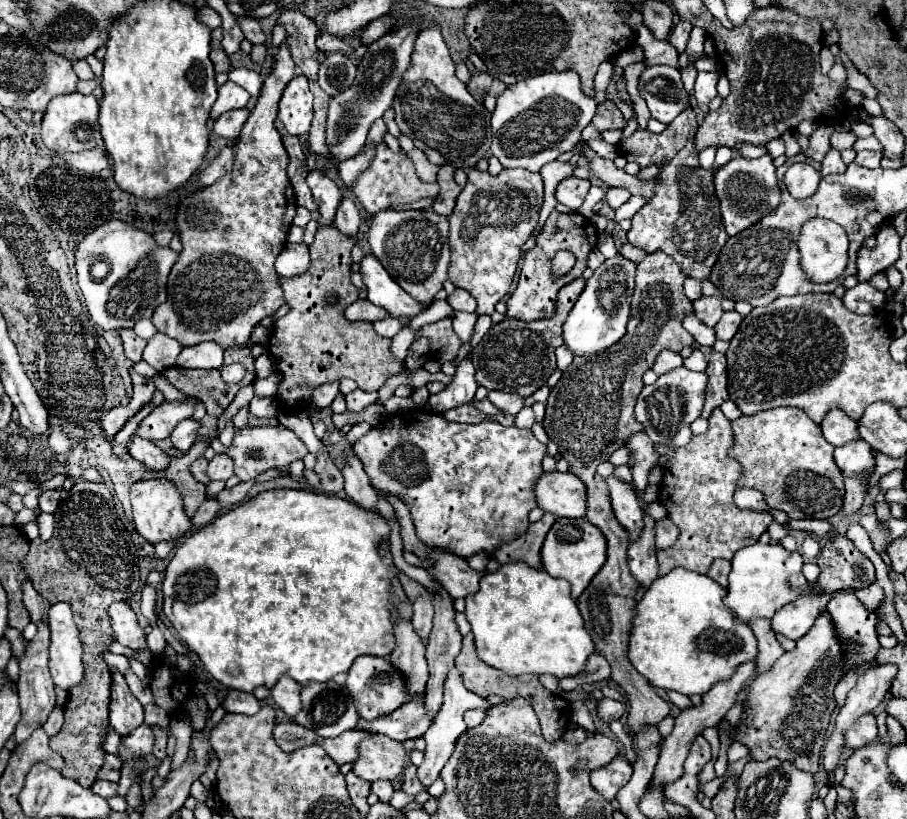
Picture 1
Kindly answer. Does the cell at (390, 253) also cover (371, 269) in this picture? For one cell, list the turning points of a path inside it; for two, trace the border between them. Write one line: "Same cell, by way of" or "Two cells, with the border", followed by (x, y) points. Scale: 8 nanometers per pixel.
Two cells, with the border (373, 255), (378, 258), (378, 261), (388, 271), (390, 277), (406, 293), (409, 293), (420, 303), (429, 304)

